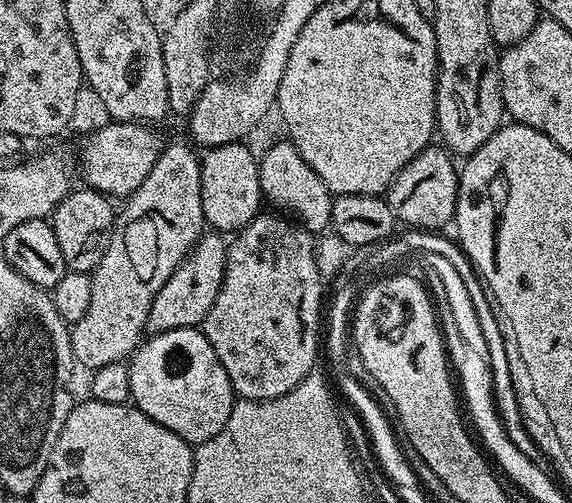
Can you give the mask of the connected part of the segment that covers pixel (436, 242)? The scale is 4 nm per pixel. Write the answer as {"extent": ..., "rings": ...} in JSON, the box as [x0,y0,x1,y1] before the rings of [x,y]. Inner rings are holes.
{"extent":[403,230,541,461],"rings":[[[408,230],[405,231],[403,235],[406,238],[409,249],[416,251],[417,248],[421,254],[430,252],[442,254],[442,258],[447,258],[447,260],[454,265],[454,270],[458,270],[458,275],[461,276],[462,282],[466,284],[467,293],[470,294],[470,299],[474,302],[474,308],[478,314],[479,325],[482,326],[482,335],[486,338],[486,347],[489,351],[490,372],[493,374],[493,398],[496,403],[497,412],[501,418],[502,426],[504,427],[503,435],[510,442],[514,442],[514,446],[518,446],[518,450],[522,450],[522,454],[526,454],[526,458],[539,461],[541,459],[540,448],[536,445],[535,438],[528,433],[527,426],[524,425],[524,412],[520,409],[520,396],[516,393],[516,380],[512,377],[513,357],[510,355],[510,344],[506,339],[506,332],[502,327],[501,317],[498,315],[497,309],[490,299],[490,293],[484,281],[481,280],[480,273],[476,271],[475,266],[473,266],[468,255],[464,253],[459,243],[452,238],[447,240],[444,234],[441,234],[439,231]],[[508,352],[510,357],[508,357]]]}

